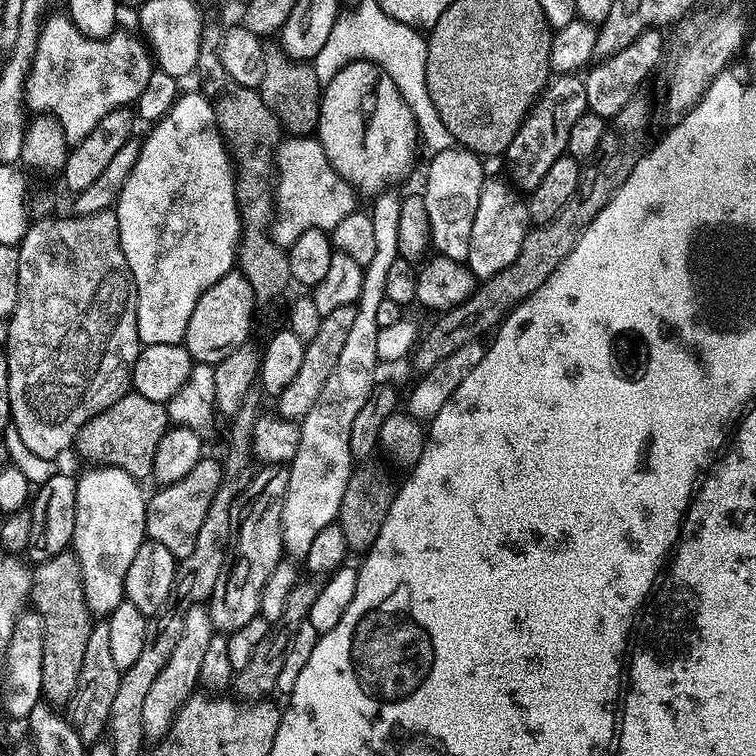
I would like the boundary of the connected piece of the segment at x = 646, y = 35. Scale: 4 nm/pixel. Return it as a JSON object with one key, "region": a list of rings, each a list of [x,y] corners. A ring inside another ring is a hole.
{"region":[[[647,28],[642,34],[638,34],[628,46],[618,49],[613,56],[603,57],[587,69],[583,81],[586,86],[586,102],[589,112],[611,118],[637,99],[636,91],[643,86],[644,79],[655,68],[657,71],[661,67],[662,53],[666,48],[666,36],[662,33],[660,28]]]}

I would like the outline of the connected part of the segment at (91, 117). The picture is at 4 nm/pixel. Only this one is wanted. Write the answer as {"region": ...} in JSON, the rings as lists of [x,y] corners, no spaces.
{"region":[[[49,15],[41,23],[40,37],[36,42],[32,65],[24,82],[24,103],[32,114],[47,114],[60,124],[69,145],[75,146],[116,108],[128,108],[135,105],[142,94],[146,82],[150,82],[150,74],[154,71],[154,60],[139,35],[117,30],[102,38],[90,38],[74,26],[72,17]]]}

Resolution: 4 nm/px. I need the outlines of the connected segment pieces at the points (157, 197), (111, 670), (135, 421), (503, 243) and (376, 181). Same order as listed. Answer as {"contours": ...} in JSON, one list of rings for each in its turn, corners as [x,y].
{"contours":[[[[200,90],[187,92],[176,97],[174,106],[151,125],[152,133],[143,137],[138,162],[134,162],[134,170],[130,170],[130,178],[126,178],[126,186],[122,186],[122,194],[114,205],[122,254],[126,254],[136,287],[141,345],[181,343],[198,298],[218,278],[233,271],[238,260],[241,224],[232,154],[220,132],[212,100]]],[[[106,622],[93,623],[82,657],[82,671],[78,673],[78,686],[74,686],[72,699],[66,705],[67,715],[85,746],[95,744],[105,735],[110,718],[110,705],[118,695],[121,671],[118,666],[114,666],[110,647],[110,626]]],[[[130,390],[82,428],[74,448],[80,451],[82,459],[92,460],[88,462],[93,465],[121,468],[135,480],[144,482],[152,475],[154,450],[158,450],[158,442],[162,442],[162,434],[169,427],[168,409],[164,404],[150,402],[150,398],[142,398],[142,394]]],[[[485,177],[478,198],[473,229],[470,232],[470,251],[464,257],[466,266],[475,279],[488,280],[498,274],[499,270],[513,264],[518,251],[521,250],[522,238],[529,230],[530,221],[527,201],[507,179]]],[[[355,60],[330,78],[330,82],[323,85],[320,94],[320,120],[316,124],[316,132],[322,150],[326,150],[326,158],[330,158],[330,166],[342,174],[354,188],[369,194],[375,194],[385,187],[387,180],[404,172],[412,164],[412,155],[418,149],[416,123],[410,114],[410,106],[398,94],[398,86],[390,82],[377,64],[368,60]]]]}

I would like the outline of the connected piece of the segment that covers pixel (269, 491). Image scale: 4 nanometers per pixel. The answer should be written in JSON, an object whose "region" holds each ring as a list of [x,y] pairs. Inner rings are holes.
{"region":[[[268,464],[253,480],[251,477],[236,495],[232,510],[234,543],[212,595],[206,601],[212,627],[217,633],[227,634],[238,630],[238,626],[246,626],[250,618],[260,615],[262,586],[266,586],[266,578],[274,574],[274,566],[278,566],[285,555],[282,502],[289,482],[288,464]]]}

